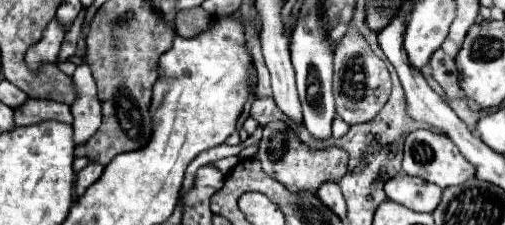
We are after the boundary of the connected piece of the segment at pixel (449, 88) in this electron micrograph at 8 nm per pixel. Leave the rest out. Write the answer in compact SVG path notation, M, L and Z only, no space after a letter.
M438 47L430 59L430 75L440 83L440 87L446 91L450 99L460 95L460 85L458 85L458 69L456 63L450 55Z

